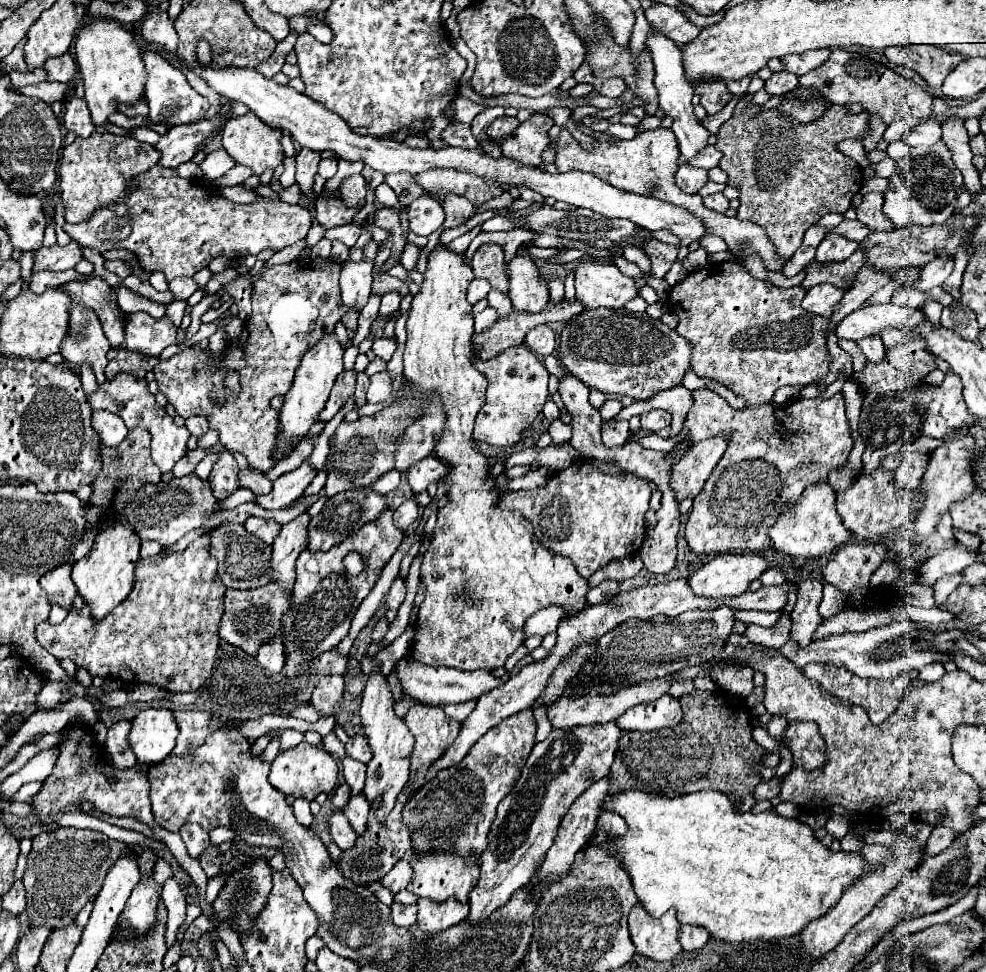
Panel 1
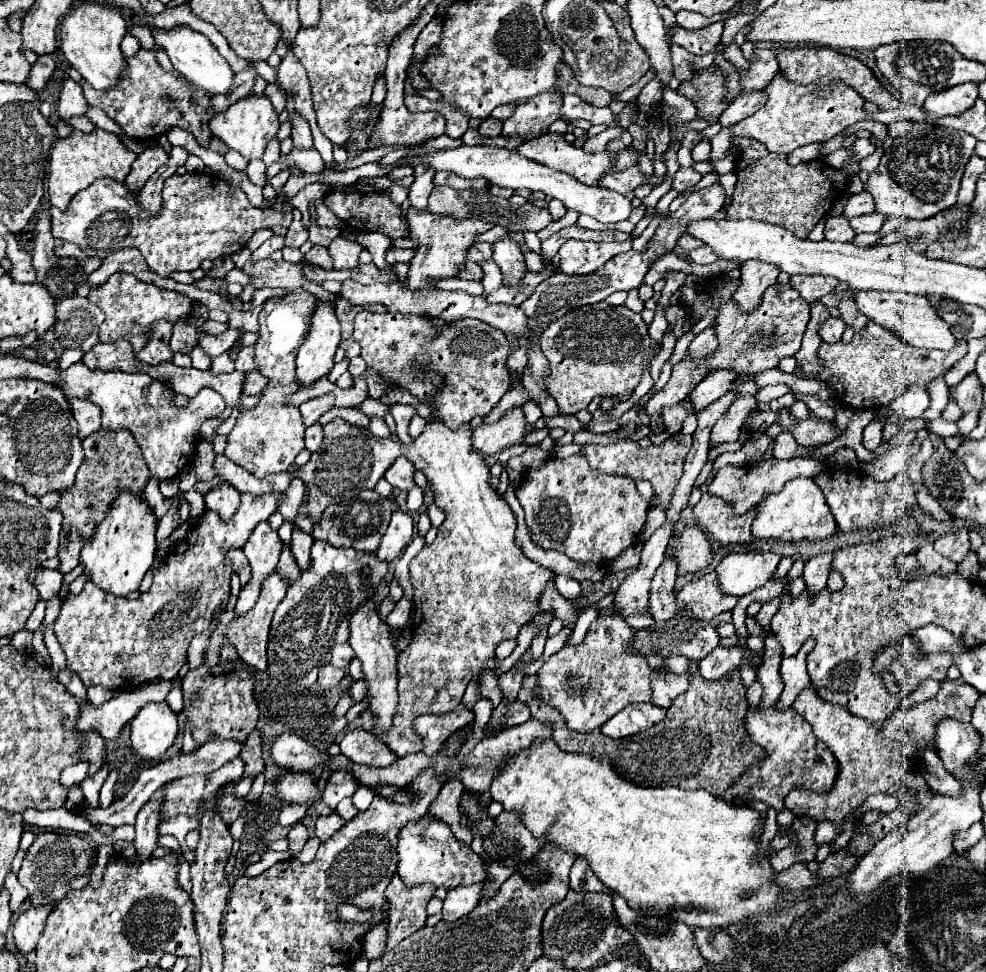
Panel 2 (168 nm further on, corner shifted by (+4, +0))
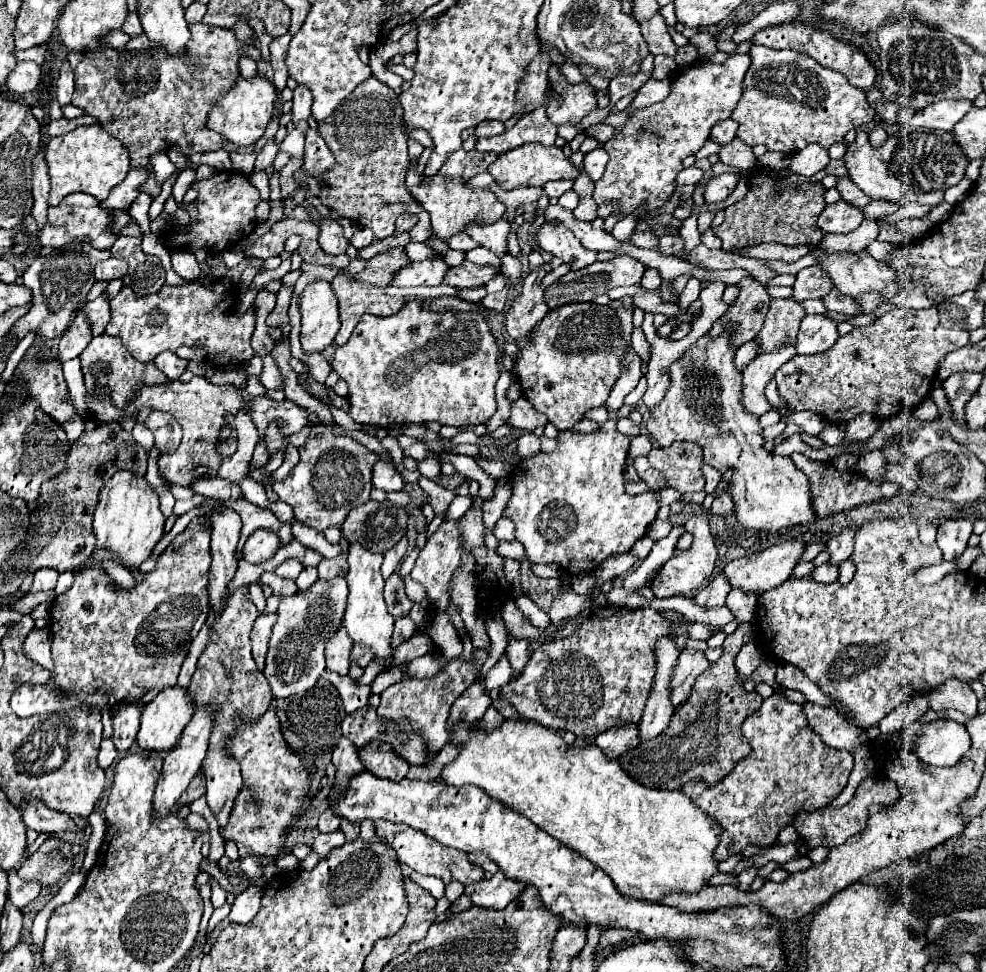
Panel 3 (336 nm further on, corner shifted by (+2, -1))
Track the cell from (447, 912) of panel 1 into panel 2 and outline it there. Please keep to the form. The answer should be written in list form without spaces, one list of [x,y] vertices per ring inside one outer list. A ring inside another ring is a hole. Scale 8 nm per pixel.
[[[459,885],[457,889],[447,891],[447,897],[443,901],[443,921],[457,921],[465,915],[469,915],[475,905],[481,901],[483,885]]]

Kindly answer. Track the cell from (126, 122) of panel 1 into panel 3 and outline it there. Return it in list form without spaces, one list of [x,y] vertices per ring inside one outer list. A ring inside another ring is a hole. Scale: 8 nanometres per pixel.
[[[65,60],[61,66],[61,74],[57,78],[57,100],[61,106],[67,106],[71,104],[71,96],[73,96],[73,70]]]

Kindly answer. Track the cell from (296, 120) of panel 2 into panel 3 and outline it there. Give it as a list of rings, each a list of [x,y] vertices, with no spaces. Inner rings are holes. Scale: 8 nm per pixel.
[[[297,86],[293,92],[293,118],[291,120],[299,132],[307,134],[309,118],[311,118],[311,94],[305,86]]]

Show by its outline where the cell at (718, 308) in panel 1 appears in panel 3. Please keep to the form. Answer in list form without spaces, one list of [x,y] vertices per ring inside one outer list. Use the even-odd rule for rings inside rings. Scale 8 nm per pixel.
[[[773,298],[765,316],[765,324],[755,336],[759,342],[759,354],[767,354],[777,346],[795,346],[803,316],[803,306],[793,298]]]

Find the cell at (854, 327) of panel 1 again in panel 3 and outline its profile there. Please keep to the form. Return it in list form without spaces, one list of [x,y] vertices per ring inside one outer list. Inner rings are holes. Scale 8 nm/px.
[[[807,314],[797,334],[797,354],[819,354],[829,350],[839,338],[837,324],[821,314]]]

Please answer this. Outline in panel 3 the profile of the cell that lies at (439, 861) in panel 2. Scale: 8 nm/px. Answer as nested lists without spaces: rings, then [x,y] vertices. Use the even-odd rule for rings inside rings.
[[[377,820],[375,822],[375,832],[377,836],[387,842],[395,852],[397,852],[397,858],[399,862],[407,864],[409,868],[413,868],[415,872],[419,874],[425,874],[425,876],[437,876],[441,878],[445,884],[457,880],[461,882],[463,886],[469,886],[469,884],[477,884],[483,880],[483,868],[471,864],[467,860],[467,854],[461,852],[461,850],[453,850],[449,846],[441,846],[435,838],[429,838],[425,832],[419,832],[419,830],[409,830],[409,826],[397,826],[395,822],[385,822],[385,820]]]

